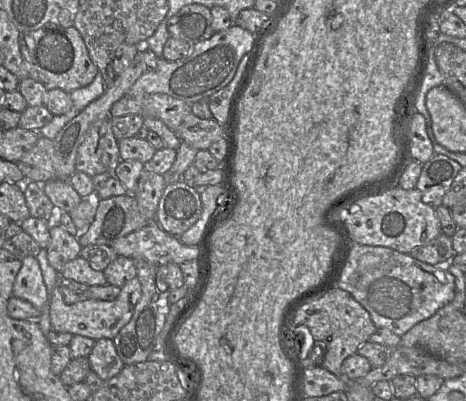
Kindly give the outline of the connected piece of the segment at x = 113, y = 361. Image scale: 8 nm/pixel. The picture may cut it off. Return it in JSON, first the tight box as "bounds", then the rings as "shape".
{"bounds":[87,338,125,381],"shape":[[[101,338],[96,340],[87,358],[91,370],[103,381],[119,374],[125,366],[117,354],[113,339]]]}

